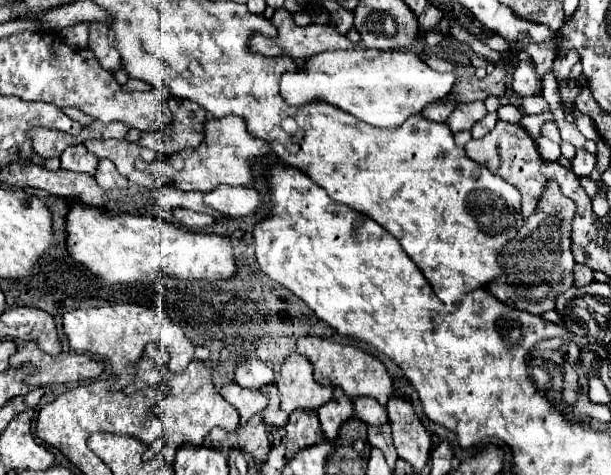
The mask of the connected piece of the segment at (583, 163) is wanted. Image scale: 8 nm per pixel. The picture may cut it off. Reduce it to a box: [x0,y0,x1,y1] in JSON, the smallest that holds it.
[570,149,594,175]

